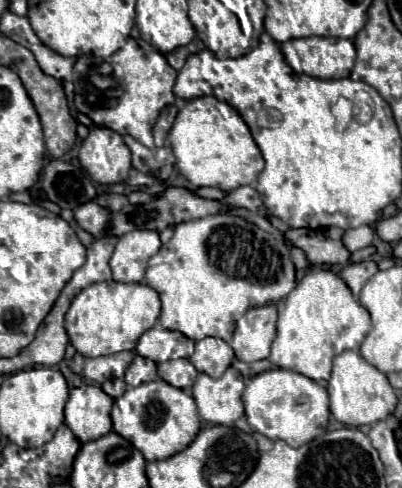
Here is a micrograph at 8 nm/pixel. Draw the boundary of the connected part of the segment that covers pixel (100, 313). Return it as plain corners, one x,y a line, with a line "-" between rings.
97,282
81,290
71,302
65,314
65,330
75,350
87,358
133,350
139,336
153,328
159,318
157,292
147,284
121,284
121,282

